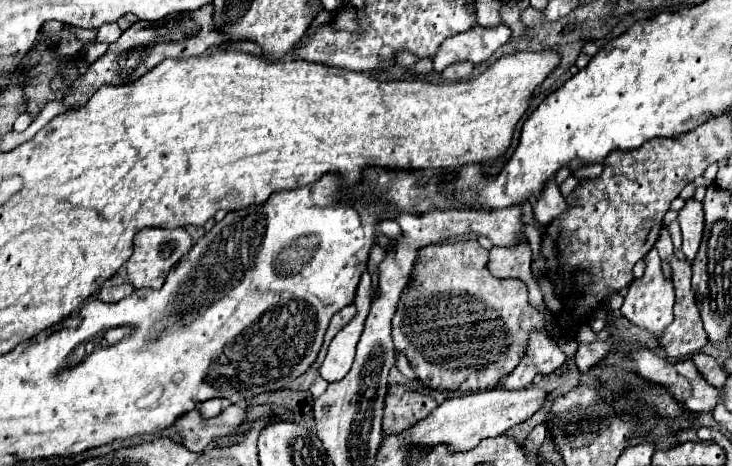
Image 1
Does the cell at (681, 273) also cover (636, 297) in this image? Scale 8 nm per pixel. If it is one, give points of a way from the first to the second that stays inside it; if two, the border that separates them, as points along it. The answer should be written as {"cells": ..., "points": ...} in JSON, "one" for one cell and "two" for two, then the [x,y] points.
{"cells":"two","points":[[657,338],[662,336],[663,330],[674,320],[676,292],[671,277]]}

